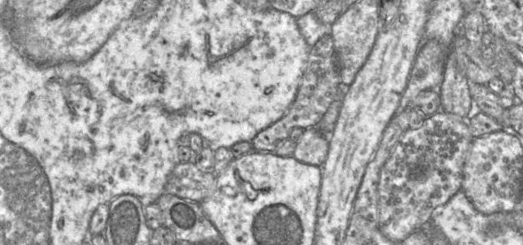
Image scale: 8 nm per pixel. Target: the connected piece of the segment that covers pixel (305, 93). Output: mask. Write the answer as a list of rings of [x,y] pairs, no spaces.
[[[327,34],[310,48],[307,65],[292,105],[281,119],[260,131],[253,138],[251,141],[252,151],[274,152],[283,140],[289,138],[289,133],[294,127],[300,127],[304,130],[316,127],[329,105],[336,99],[342,99],[342,94],[337,90],[339,85],[340,70],[337,56],[333,39]]]

